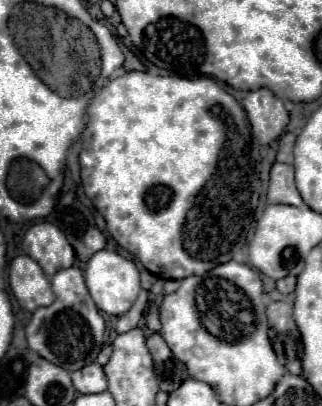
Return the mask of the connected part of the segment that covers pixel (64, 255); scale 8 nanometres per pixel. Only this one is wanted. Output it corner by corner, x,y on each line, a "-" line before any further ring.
38,222
30,226
22,240
22,250
32,256
40,268
44,268
48,278
74,264
74,248
68,244
64,232
60,232
52,222

